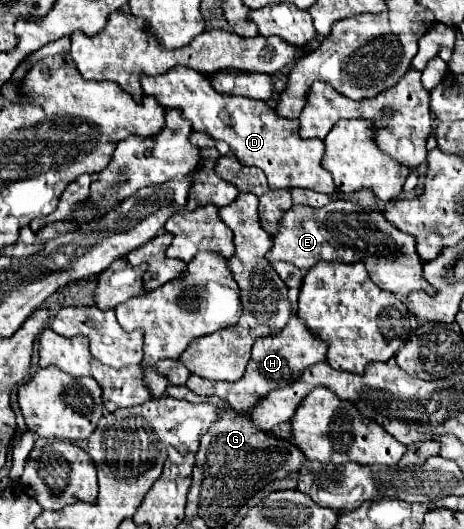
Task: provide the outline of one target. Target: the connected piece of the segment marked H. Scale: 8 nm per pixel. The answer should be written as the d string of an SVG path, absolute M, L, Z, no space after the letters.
M294 315L288 321L288 327L284 327L284 331L280 331L280 335L264 337L264 339L258 339L254 343L252 359L250 359L242 379L228 383L228 381L210 381L210 379L204 379L204 377L190 375L186 385L198 395L216 395L216 397L228 401L238 413L250 415L254 411L254 407L260 403L262 397L266 397L274 389L296 383L300 379L300 375L310 365L320 363L320 361L326 361L326 343L322 339L316 339L304 327L304 323L300 323L300 319L296 319L296 315Z

